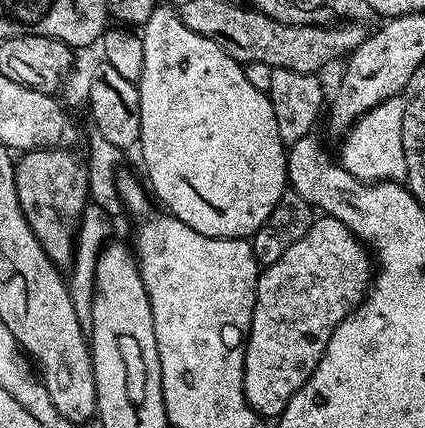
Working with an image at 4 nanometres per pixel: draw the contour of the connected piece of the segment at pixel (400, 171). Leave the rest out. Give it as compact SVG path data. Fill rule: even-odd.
M394 96L386 100L380 106L373 108L371 112L365 112L354 123L353 128L345 133L342 144L341 167L348 170L356 178L367 182L379 180L393 180L402 182L406 179L406 167L404 166L404 142L400 142L400 130L404 122L403 97Z

